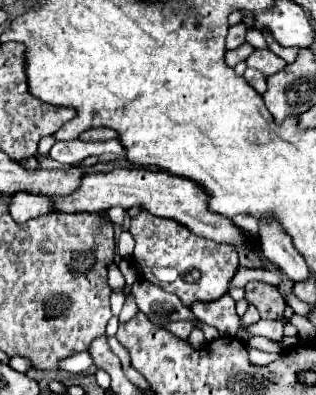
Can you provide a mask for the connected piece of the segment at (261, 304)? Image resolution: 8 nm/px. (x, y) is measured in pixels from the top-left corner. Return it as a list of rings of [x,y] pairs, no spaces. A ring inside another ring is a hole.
[[[249,282],[245,286],[245,300],[253,304],[261,318],[281,318],[285,310],[285,300],[277,286],[265,282]]]

